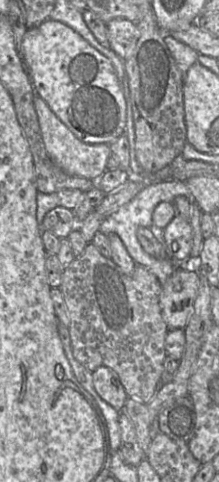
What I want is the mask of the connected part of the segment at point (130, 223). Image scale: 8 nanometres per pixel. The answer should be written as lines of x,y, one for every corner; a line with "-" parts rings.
153,180
127,204
123,205
117,212
104,218
100,224
99,232
109,235
117,234
122,240
128,253
134,260
135,264
142,265
150,270
157,279
163,284
177,269
177,263
172,259
156,259
147,254
137,238
137,230
140,227
149,228
152,222
152,216
155,207
161,202
173,202
179,196
189,196
189,190
185,181
178,180

